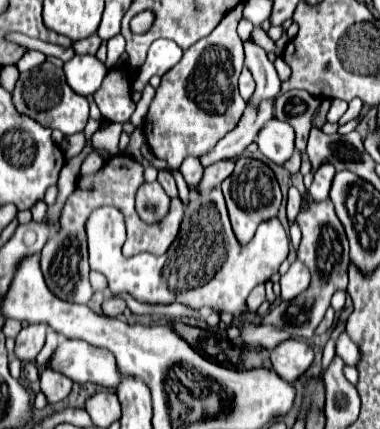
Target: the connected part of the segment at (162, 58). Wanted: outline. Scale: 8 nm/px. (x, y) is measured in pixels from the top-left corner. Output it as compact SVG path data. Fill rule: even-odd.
M156 39L150 45L144 65L132 77L132 92L144 93L150 78L168 73L170 67L174 67L182 59L182 55L183 50L170 39Z

